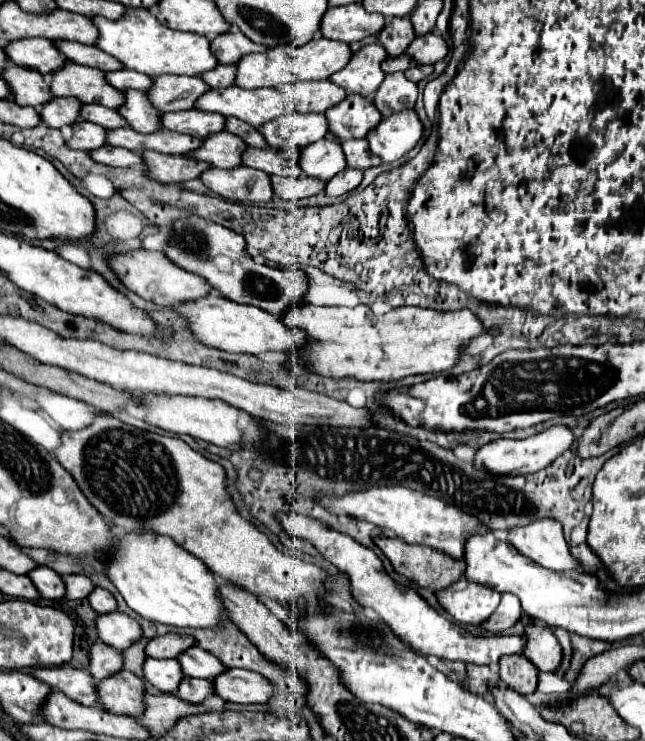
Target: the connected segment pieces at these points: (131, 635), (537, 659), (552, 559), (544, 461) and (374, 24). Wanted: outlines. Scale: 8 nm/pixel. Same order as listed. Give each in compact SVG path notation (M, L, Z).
M112 611L106 615L98 615L96 635L100 641L114 647L116 651L124 651L142 637L142 631L140 631L140 625L132 617L120 611Z
M532 625L526 629L526 637L530 637L530 649L526 649L526 657L540 671L556 673L562 663L562 647L552 629L542 625Z
M554 519L534 521L526 527L510 529L508 541L538 565L552 571L576 569L578 561L570 553L570 545L564 539L562 525Z
M562 425L550 427L538 435L532 435L522 441L496 439L496 441L490 441L490 443L478 447L472 463L494 475L526 475L526 473L534 473L534 471L550 465L550 461L554 461L554 457L560 457L562 453L566 453L572 447L574 439L576 439L574 433Z
M360 3L328 7L322 17L320 33L326 39L352 43L352 41L360 41L370 35L378 35L384 23L386 19L382 15L364 11Z

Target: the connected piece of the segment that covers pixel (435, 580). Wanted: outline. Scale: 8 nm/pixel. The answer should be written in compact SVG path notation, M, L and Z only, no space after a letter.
M374 537L374 543L390 559L396 573L408 577L412 583L416 583L420 587L428 587L432 591L442 591L442 589L454 585L460 577L464 577L466 561L456 561L442 551L430 549L430 547L424 547L424 545L408 545L406 541L400 541L398 537Z

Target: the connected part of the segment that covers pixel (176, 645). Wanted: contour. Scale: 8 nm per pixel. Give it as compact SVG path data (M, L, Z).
M166 633L166 635L158 635L154 639L148 641L146 645L146 655L148 657L156 657L156 659L174 659L178 657L178 653L182 653L182 649L188 649L194 645L194 639L188 635L178 635L178 633Z

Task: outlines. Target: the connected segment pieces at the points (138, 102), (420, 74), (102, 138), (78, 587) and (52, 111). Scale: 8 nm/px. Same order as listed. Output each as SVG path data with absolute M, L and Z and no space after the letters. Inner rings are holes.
M126 89L122 91L126 101L124 105L118 109L118 113L128 121L128 125L134 131L140 133L154 133L160 129L158 125L158 109L152 107L152 103L148 101L148 97L142 91L136 89Z
M414 65L414 67L410 67L404 75L406 75L406 79L418 83L418 81L426 79L430 73L432 73L432 67L430 67L430 65Z
M76 121L72 125L74 135L66 141L66 145L70 149L82 149L82 151L90 151L100 147L102 143L106 143L106 129L90 123L90 121Z
M62 575L66 585L66 599L84 599L94 587L86 575Z
M54 97L46 105L42 105L38 113L42 117L42 123L60 129L64 125L72 125L78 119L78 105L80 105L78 99Z

